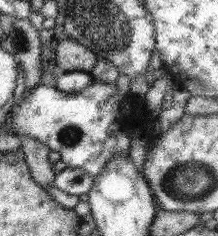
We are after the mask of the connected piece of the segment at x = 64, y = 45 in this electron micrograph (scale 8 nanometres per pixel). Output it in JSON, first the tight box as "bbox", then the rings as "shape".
{"bbox":[54,36,97,73],"shape":[[[67,36],[57,43],[54,53],[56,66],[62,68],[63,73],[74,71],[90,73],[97,60],[95,54]]]}

